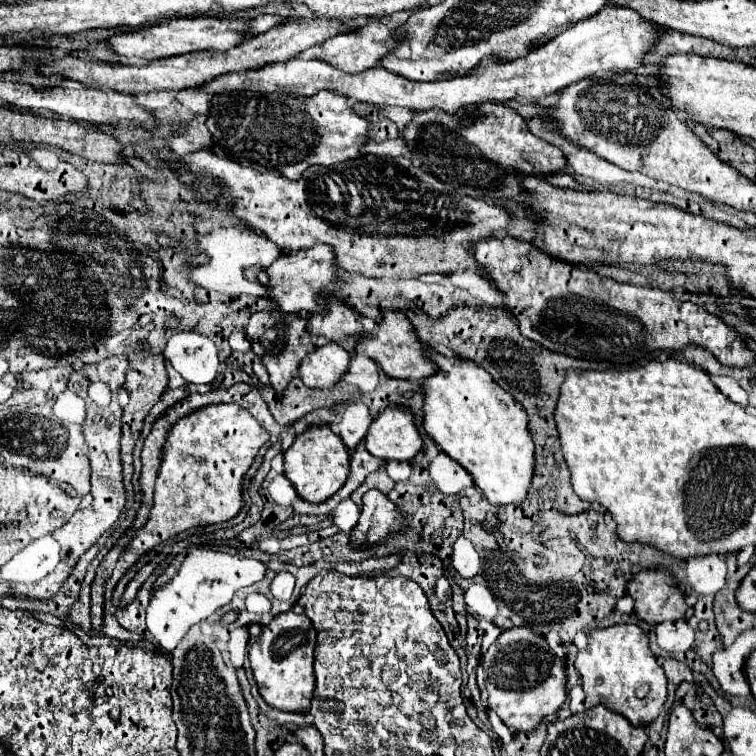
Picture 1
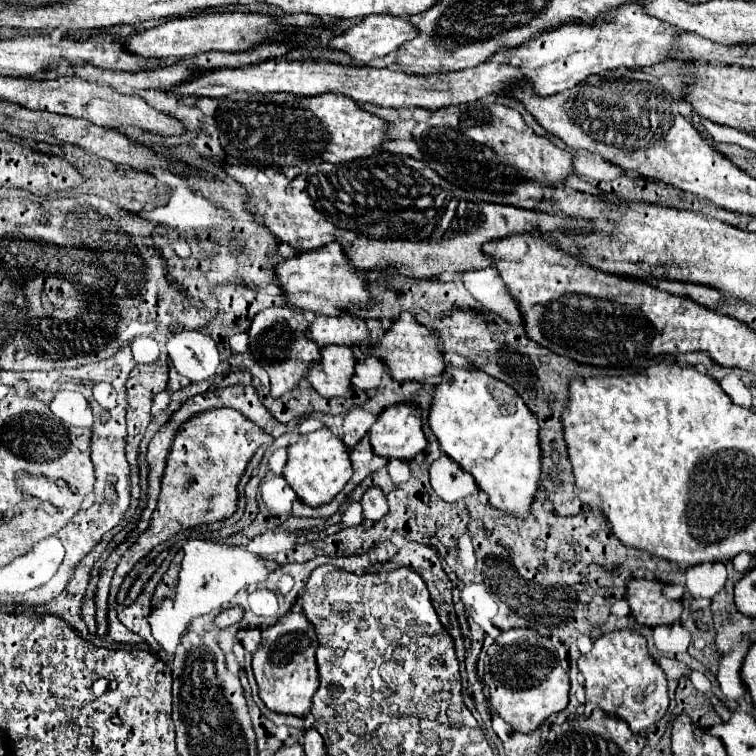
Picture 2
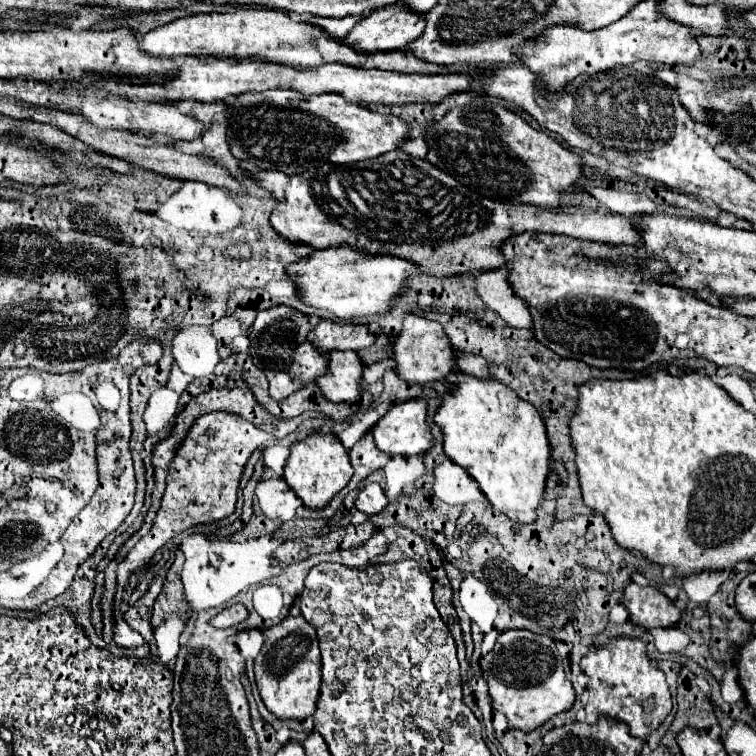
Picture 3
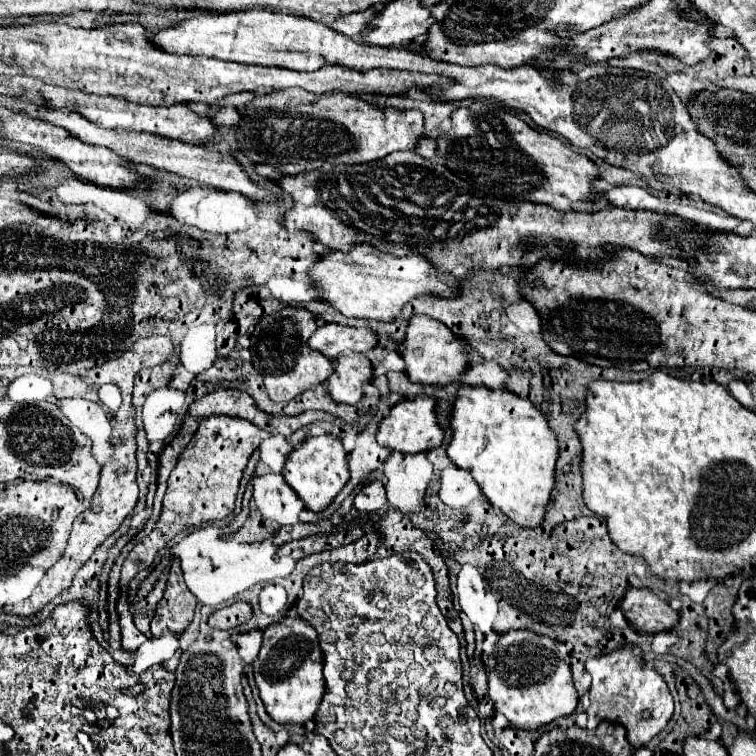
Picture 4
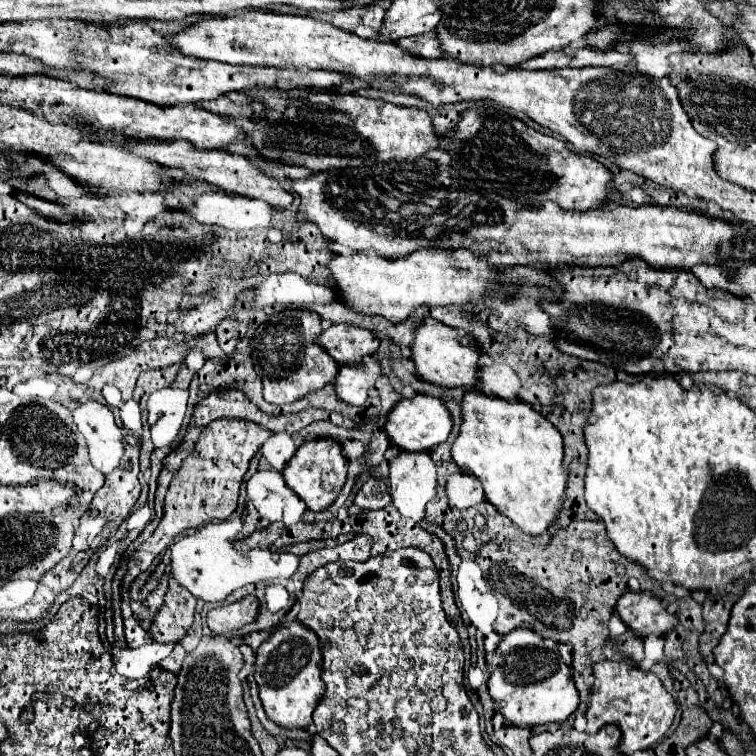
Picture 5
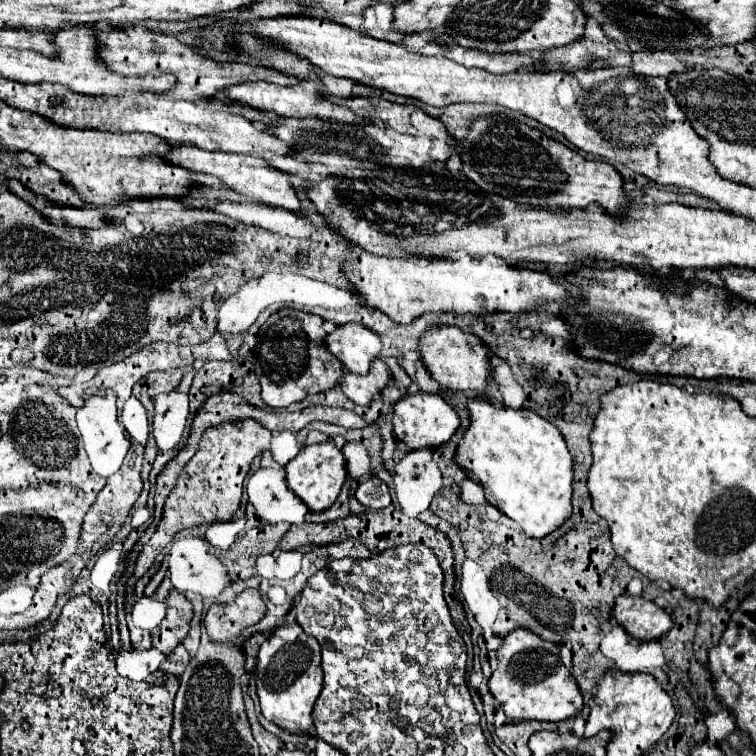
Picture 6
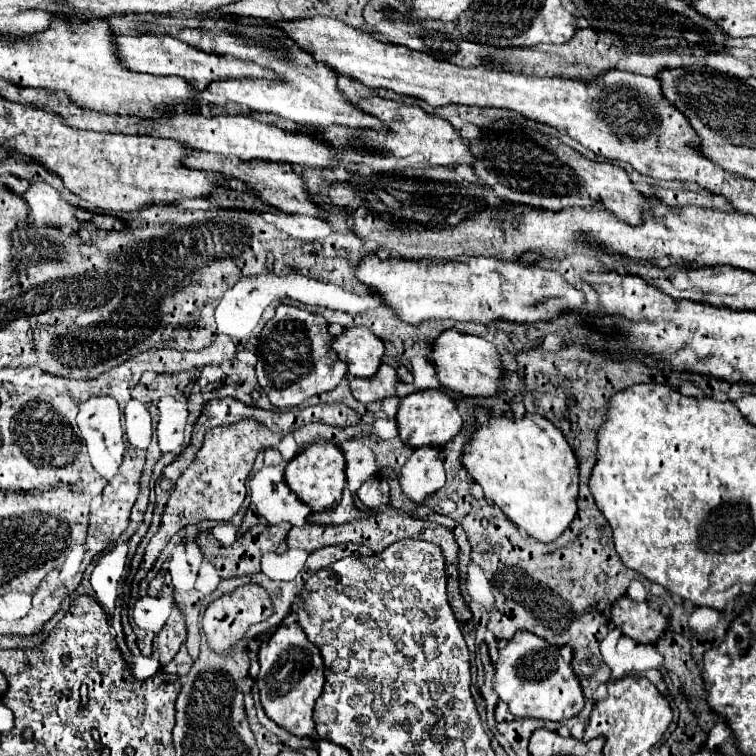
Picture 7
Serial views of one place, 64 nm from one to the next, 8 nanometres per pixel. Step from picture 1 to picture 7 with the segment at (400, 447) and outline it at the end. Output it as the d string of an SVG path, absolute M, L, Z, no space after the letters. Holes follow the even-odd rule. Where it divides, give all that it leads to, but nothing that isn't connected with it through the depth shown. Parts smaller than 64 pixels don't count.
M420 390L400 398L398 414L396 414L400 440L410 448L420 446L444 446L450 442L462 428L462 418L456 410L454 400L442 390Z

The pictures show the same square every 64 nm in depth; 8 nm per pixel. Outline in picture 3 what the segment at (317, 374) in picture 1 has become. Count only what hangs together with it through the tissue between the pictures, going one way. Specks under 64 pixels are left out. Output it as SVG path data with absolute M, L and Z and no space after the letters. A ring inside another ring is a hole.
M352 350L328 352L328 372L316 378L324 398L332 402L352 402L360 396L360 376L364 364Z

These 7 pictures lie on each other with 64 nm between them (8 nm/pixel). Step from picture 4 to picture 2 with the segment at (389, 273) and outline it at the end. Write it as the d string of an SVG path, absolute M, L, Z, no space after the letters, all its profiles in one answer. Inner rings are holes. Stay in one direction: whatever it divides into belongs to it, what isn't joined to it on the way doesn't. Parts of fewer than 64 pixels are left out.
M330 242L318 250L310 252L298 252L296 258L282 260L274 268L280 288L286 296L286 300L300 310L312 310L324 316L340 316L342 312L348 312L350 306L368 306L370 290L368 290L368 274L354 270L348 264L348 258L344 256L340 244Z

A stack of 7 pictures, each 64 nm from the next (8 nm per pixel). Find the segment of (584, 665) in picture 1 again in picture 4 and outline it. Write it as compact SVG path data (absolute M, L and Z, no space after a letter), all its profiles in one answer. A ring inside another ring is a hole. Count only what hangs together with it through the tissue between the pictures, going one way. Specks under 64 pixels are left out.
M620 646L608 654L586 660L586 672L592 676L590 686L590 706L588 730L594 730L602 720L620 722L628 730L628 740L632 746L640 748L650 742L656 734L664 730L674 712L674 700L668 692L664 678L642 660L642 650L638 646Z

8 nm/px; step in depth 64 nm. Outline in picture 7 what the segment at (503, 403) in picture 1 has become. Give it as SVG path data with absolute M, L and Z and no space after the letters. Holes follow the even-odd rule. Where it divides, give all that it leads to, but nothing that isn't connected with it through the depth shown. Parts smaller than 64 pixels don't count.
M476 408L476 430L470 442L462 448L462 464L466 472L484 488L484 496L496 504L514 524L526 530L540 542L552 542L558 538L576 516L576 492L578 492L578 468L576 456L568 446L562 432L538 414L524 414L522 418L508 418L506 414L494 416L486 408Z

